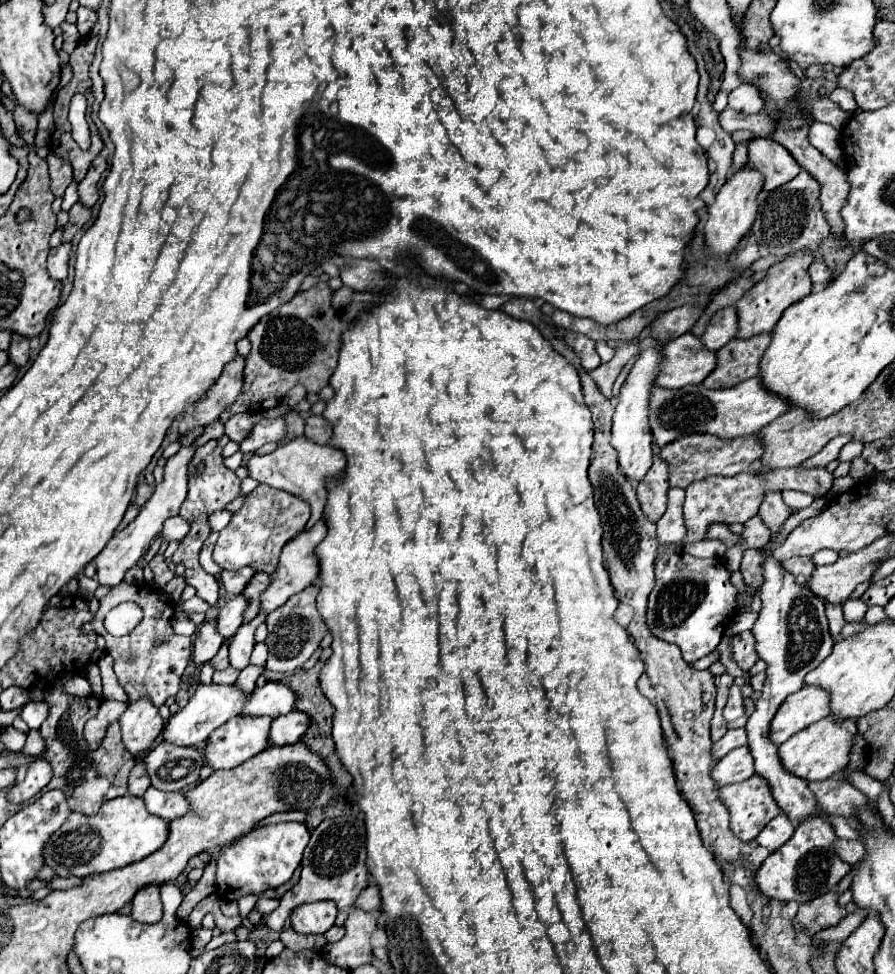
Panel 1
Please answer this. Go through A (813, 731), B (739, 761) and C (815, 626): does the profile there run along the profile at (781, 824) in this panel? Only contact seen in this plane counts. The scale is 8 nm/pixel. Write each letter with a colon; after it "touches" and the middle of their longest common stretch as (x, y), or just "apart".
A: apart
B: apart
C: touches (788, 818)

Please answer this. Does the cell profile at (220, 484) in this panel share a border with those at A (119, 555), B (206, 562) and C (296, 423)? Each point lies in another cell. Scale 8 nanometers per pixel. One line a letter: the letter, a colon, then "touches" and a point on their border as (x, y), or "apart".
A: touches (187, 480)
B: touches (198, 559)
C: apart

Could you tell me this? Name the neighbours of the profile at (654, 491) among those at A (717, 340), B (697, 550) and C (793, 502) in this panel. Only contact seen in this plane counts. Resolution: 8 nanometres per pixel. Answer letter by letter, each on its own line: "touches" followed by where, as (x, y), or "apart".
A: apart
B: apart
C: apart

